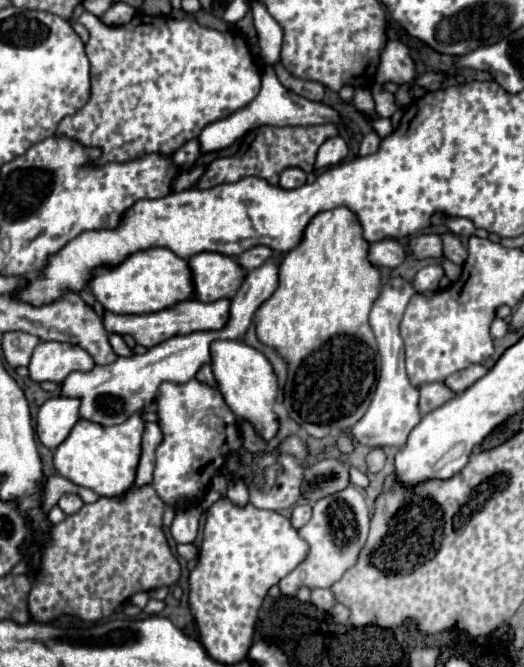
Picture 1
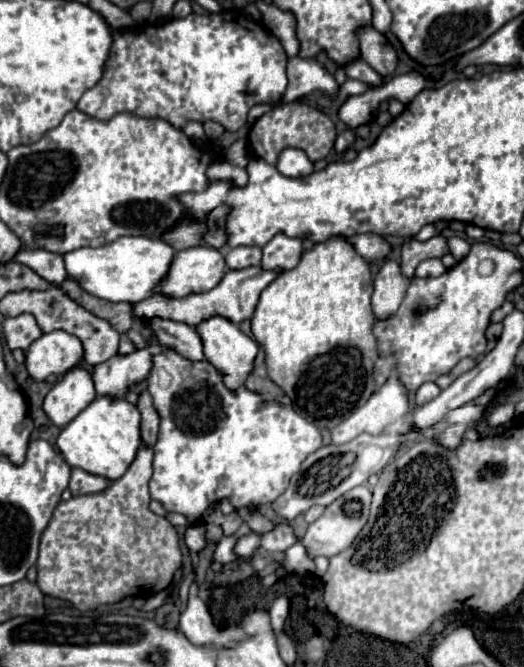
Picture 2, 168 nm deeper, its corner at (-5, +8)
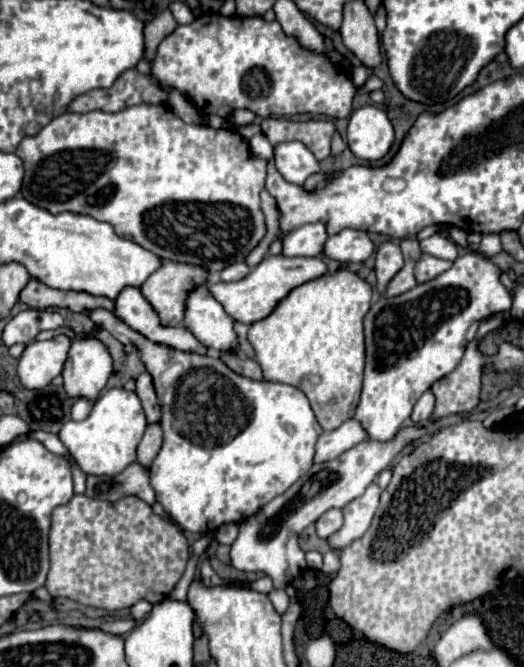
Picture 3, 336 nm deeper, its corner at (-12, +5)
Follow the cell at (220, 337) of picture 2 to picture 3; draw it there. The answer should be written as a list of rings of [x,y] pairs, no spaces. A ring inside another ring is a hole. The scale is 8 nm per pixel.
[[[208,285],[194,287],[188,291],[184,327],[206,347],[216,351],[236,349],[234,321],[224,311],[224,307],[212,297]]]

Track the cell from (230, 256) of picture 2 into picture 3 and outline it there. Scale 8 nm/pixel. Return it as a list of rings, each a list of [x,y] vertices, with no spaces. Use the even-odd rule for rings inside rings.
[[[234,263],[234,265],[228,265],[228,267],[220,273],[220,281],[224,281],[224,283],[240,281],[240,279],[244,279],[248,273],[250,273],[250,267],[248,267],[246,263]]]

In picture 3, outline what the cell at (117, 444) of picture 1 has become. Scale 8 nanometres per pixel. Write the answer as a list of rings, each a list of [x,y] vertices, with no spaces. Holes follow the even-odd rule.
[[[108,389],[96,403],[92,413],[84,421],[68,421],[60,429],[58,437],[88,475],[118,475],[130,463],[136,461],[136,447],[146,429],[146,415],[142,411],[140,399],[134,391],[126,389]]]

